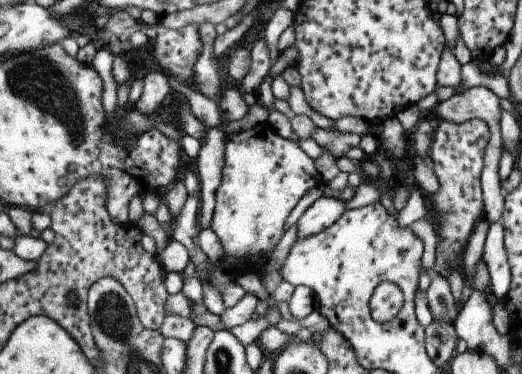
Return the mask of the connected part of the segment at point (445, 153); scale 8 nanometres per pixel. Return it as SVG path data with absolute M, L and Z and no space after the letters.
M438 120L438 130L432 136L432 144L428 150L428 162L434 164L434 174L438 178L440 190L436 194L424 196L432 224L438 222L438 228L434 230L438 244L436 244L436 266L432 268L434 270L432 274L448 278L450 264L460 266L460 254L466 246L466 240L472 234L474 224L482 216L484 200L482 200L480 174L484 168L484 150L488 142L490 142L490 128L484 120L468 120L462 124Z

